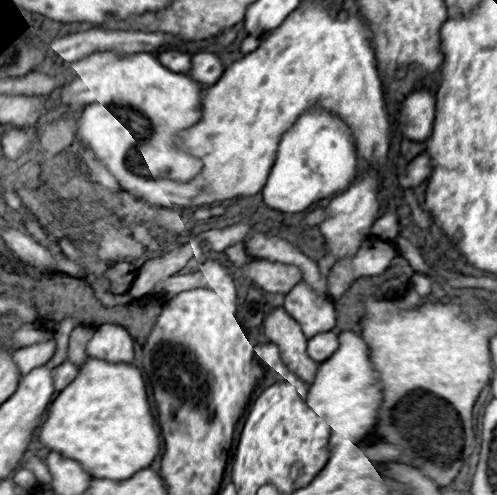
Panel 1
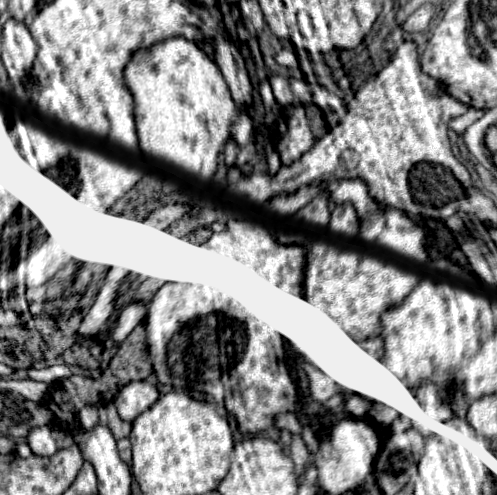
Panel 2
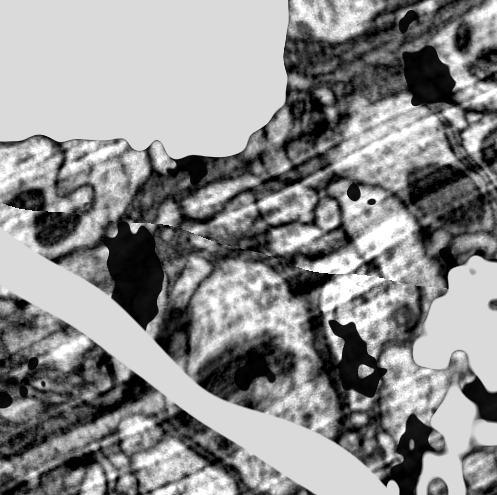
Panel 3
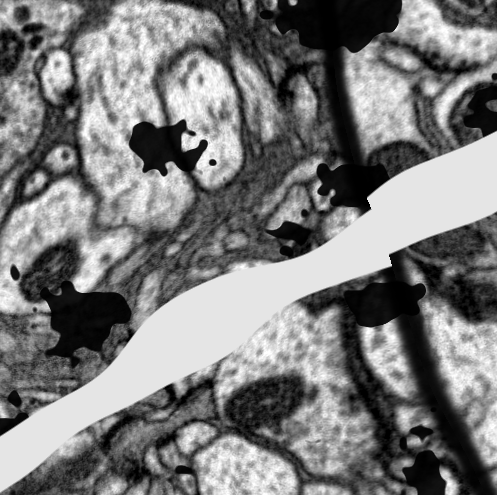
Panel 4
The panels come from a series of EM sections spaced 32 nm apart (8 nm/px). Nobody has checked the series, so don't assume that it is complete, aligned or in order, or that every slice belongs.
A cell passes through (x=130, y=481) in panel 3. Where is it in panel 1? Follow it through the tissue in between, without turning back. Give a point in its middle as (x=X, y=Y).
(x=63, y=374)

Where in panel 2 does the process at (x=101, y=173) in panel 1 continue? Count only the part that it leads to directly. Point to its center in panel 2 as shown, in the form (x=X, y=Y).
(x=16, y=303)

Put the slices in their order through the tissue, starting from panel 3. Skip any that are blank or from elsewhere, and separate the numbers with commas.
3, 1, 4, 2

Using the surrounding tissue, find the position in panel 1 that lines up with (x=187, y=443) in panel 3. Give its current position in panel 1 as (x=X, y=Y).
(x=145, y=384)

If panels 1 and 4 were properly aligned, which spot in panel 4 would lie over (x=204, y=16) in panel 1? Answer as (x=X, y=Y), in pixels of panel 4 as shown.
(x=19, y=131)

